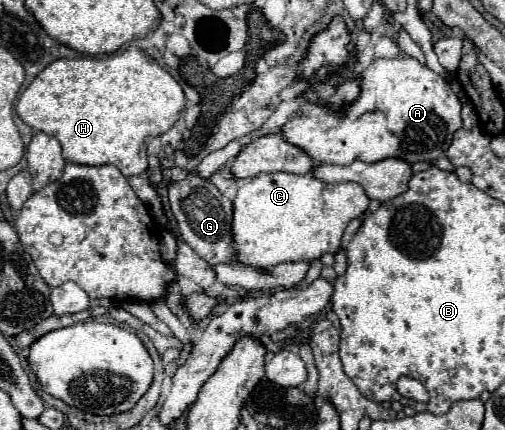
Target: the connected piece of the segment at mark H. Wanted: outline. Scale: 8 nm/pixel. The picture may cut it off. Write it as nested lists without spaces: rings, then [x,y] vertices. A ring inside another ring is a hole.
[[[130,46],[110,56],[54,60],[22,92],[16,114],[34,130],[54,136],[68,162],[114,164],[130,178],[148,170],[148,142],[174,126],[184,104],[180,84],[152,56]]]

